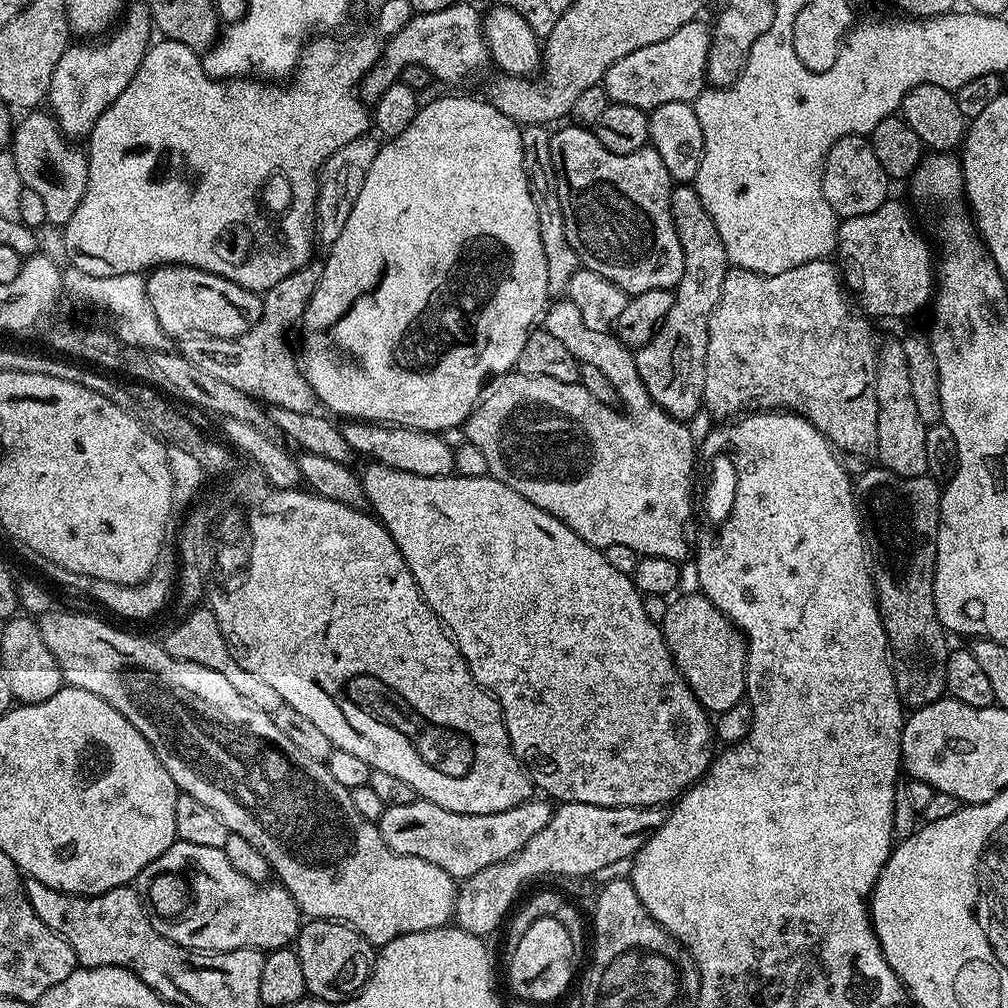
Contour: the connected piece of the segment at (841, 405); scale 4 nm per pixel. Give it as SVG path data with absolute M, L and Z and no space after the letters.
M828 258L806 262L794 270L786 270L786 274L773 276L763 276L745 268L729 270L722 282L718 306L708 323L703 402L706 412L708 408L712 416L731 418L757 410L794 412L805 416L841 453L875 457L878 450L878 340L872 337L869 317L855 316L844 292L841 273Z

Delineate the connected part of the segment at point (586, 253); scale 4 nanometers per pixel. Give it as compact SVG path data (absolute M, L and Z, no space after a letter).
M571 127L551 133L550 162L554 162L566 238L581 265L602 274L629 297L646 290L675 289L684 259L670 210L674 182L662 158L650 146L634 154L614 154L598 142L591 127Z

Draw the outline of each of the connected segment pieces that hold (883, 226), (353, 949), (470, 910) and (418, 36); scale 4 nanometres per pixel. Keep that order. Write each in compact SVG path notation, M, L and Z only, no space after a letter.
M889 198L878 210L870 210L870 214L841 219L834 256L847 287L860 295L860 304L865 308L861 309L869 317L912 316L933 303L934 248L916 229L907 206L900 200Z
M313 920L301 923L300 933L294 941L294 951L298 962L302 962L302 978L306 978L307 995L317 1000L338 1003L355 996L372 976L374 963L374 946L360 932L356 932L347 924L335 920Z
M582 802L561 803L553 811L550 822L546 822L546 826L542 830L538 830L538 834L534 834L534 838L530 838L530 842L526 842L526 846L522 846L522 850L518 850L518 854L514 854L508 860L498 862L494 866L488 866L486 870L480 870L478 874L474 874L457 887L455 927L466 930L475 936L488 938L488 935L500 923L500 927L505 923L506 917L513 911L514 905L517 903L516 895L523 890L527 880L536 880L539 876L592 878L595 871L601 869L602 866L619 865L619 860L631 861L640 851L640 847L662 827L665 815L663 807L607 808L606 806L590 806Z
M457 2L446 6L446 10L433 12L417 12L412 15L410 22L398 30L388 40L384 52L374 62L374 66L360 79L358 91L360 99L365 105L374 106L382 94L392 84L397 83L400 72L406 66L426 66L430 74L437 81L444 84L460 84L467 76L480 72L484 67L489 67L490 57L488 43L484 40L484 21L481 9L476 9L472 4Z

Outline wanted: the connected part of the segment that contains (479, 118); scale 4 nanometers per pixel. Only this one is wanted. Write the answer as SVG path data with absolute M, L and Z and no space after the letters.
M440 96L429 104L425 103L414 122L410 122L402 134L391 137L381 147L374 162L370 162L366 182L362 182L362 190L358 193L358 202L354 202L354 210L350 210L350 219L342 234L338 234L336 241L327 249L328 261L323 261L320 281L308 299L304 318L298 325L300 369L304 371L306 382L310 382L317 401L325 404L333 417L345 416L343 419L348 422L363 420L370 424L448 434L451 428L459 429L468 419L480 403L489 381L515 369L518 354L522 354L529 332L537 327L550 300L546 254L542 254L538 210L534 210L534 198L530 198L528 189L520 129L521 125L506 118L506 114L488 103L487 99Z

